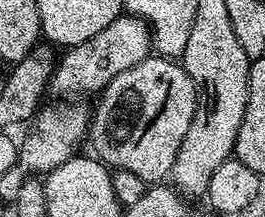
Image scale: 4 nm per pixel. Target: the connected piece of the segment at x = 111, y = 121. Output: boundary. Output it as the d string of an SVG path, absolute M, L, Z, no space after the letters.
M149 55L145 61L138 63L134 67L130 67L130 71L122 71L122 75L118 75L109 83L105 89L101 89L98 94L96 109L91 110L90 113L90 145L94 150L95 156L103 161L105 165L112 169L121 169L122 171L131 171L134 175L138 175L138 179L149 183L160 183L171 174L174 165L174 159L178 155L178 151L182 147L182 139L186 139L186 131L190 131L190 123L194 119L194 111L196 110L196 88L190 79L190 75L183 67L179 60L161 57L159 55Z

